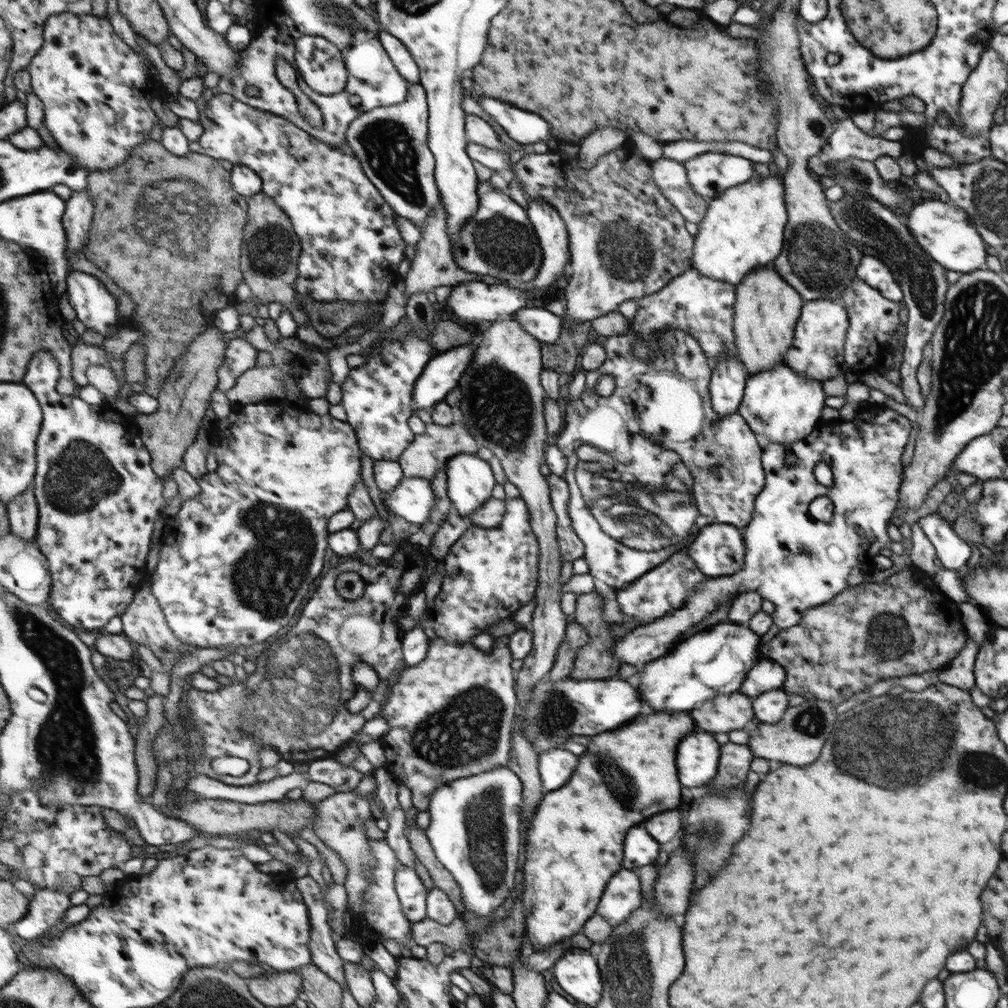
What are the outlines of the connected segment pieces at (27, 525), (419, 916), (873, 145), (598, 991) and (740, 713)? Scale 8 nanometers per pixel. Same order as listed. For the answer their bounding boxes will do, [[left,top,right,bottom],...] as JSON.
[[8,487,41,542],[395,864,428,922],[817,115,903,163],[552,948,604,1007],[690,694,752,732]]

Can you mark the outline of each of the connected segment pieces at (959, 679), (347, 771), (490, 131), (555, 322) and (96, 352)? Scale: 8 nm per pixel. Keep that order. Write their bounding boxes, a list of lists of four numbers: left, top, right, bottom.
[[938,639,980,690],[308,757,364,793],[466,114,521,160],[500,306,561,344],[74,338,108,387]]

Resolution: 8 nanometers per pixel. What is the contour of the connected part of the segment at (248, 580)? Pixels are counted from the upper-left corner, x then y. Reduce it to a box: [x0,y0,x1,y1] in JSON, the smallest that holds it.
[150,403,362,648]

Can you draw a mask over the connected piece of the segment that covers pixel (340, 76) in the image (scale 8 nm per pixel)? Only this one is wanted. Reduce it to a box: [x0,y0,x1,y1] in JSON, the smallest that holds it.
[296,36,350,95]

